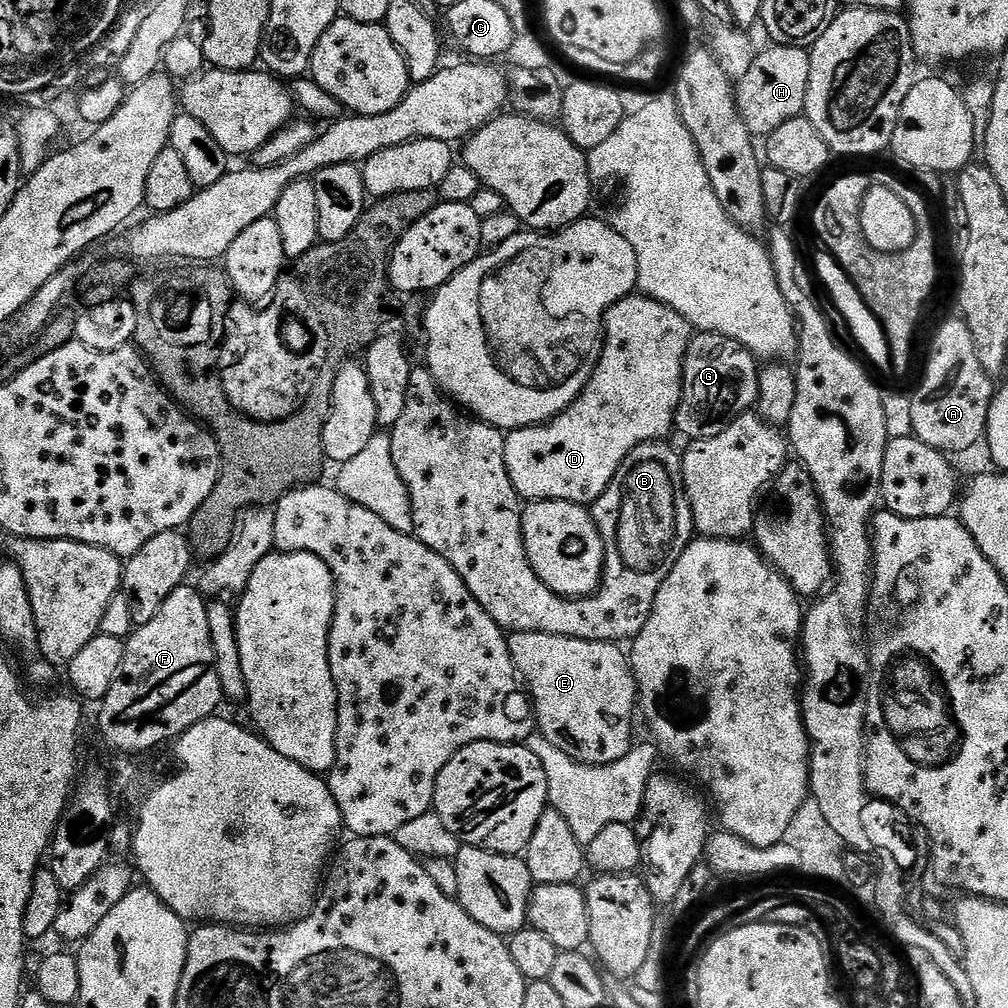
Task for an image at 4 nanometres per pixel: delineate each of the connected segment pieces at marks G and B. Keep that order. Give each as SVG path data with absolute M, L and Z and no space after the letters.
M700 332L693 335L688 353L684 356L684 392L680 395L680 405L676 411L677 433L688 436L689 441L714 438L714 434L722 434L730 422L734 422L743 412L755 405L760 393L760 368L757 357L746 350L736 340L719 336L716 332Z
M413 367L410 386L406 390L406 410L390 430L394 464L402 482L406 482L412 502L415 537L434 550L466 582L470 594L494 618L505 633L541 632L579 640L631 642L646 626L654 610L654 598L662 590L662 582L674 570L678 558L694 539L692 507L684 489L682 456L664 440L639 444L622 462L610 486L598 497L591 509L598 530L604 539L604 579L591 596L573 598L559 596L534 574L528 561L522 530L522 501L510 482L506 470L505 433L501 429L469 418L440 391L427 367Z

